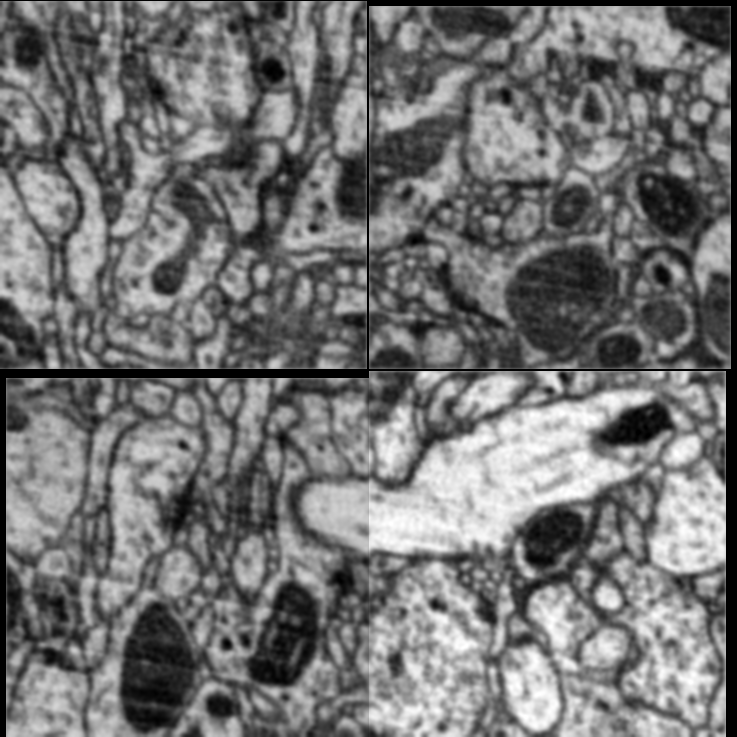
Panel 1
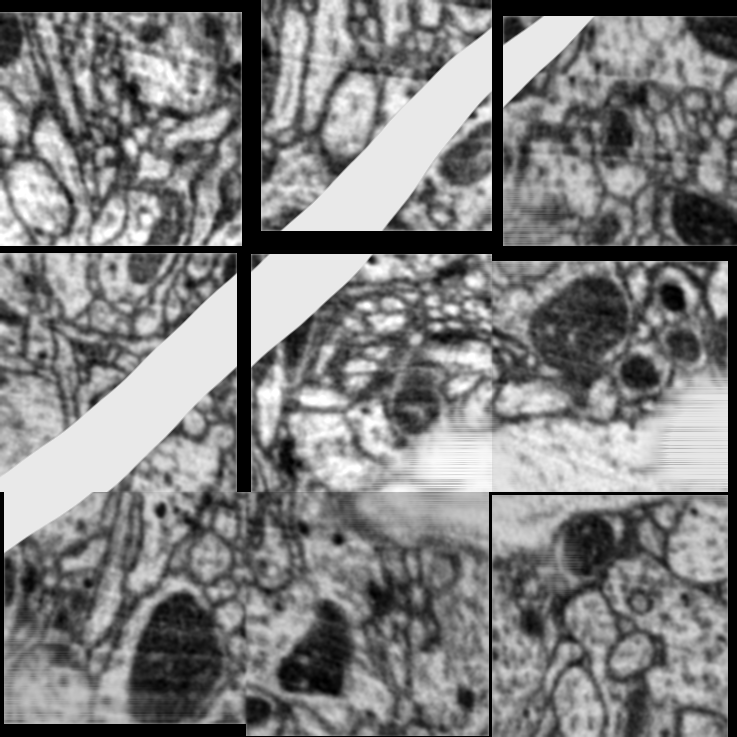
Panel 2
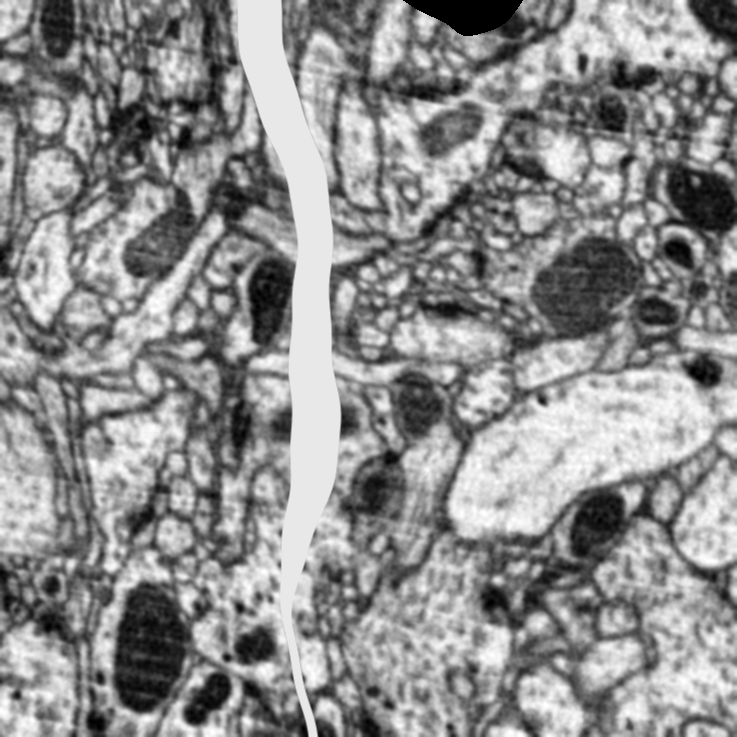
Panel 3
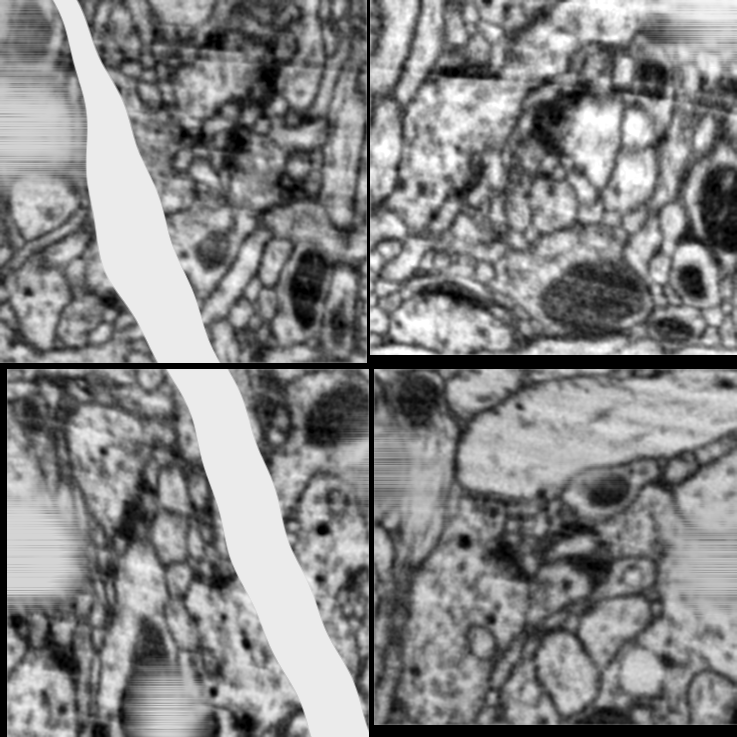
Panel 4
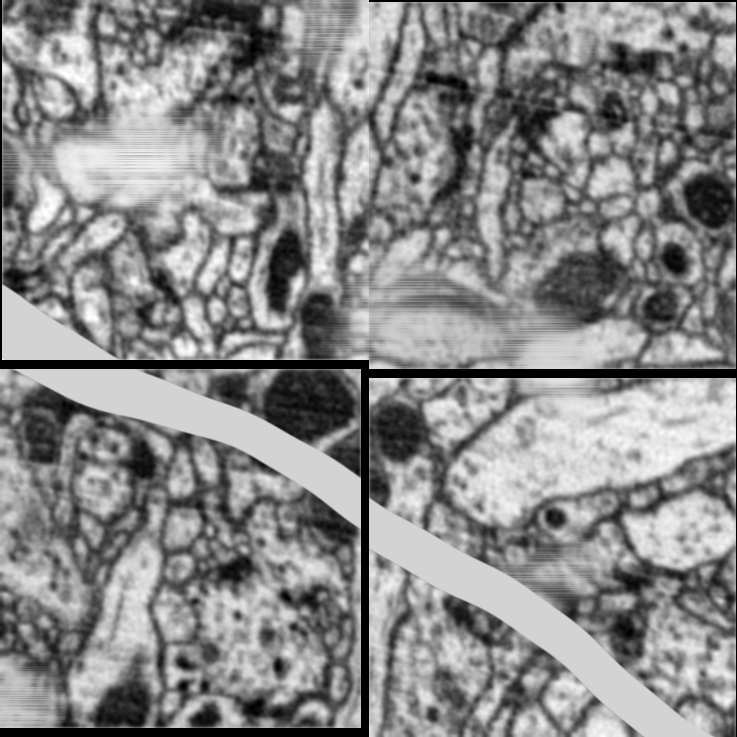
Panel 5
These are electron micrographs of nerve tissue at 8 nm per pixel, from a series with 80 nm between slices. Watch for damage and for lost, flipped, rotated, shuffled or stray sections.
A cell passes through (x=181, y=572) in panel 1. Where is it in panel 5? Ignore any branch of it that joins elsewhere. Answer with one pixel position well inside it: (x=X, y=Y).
(x=183, y=526)

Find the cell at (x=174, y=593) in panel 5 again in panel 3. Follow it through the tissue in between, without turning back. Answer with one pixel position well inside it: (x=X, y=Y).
(x=193, y=602)

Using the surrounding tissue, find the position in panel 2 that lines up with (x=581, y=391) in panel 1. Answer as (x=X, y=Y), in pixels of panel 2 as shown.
(x=600, y=418)

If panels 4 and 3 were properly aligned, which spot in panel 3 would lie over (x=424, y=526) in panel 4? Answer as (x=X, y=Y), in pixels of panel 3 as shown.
(x=411, y=556)

